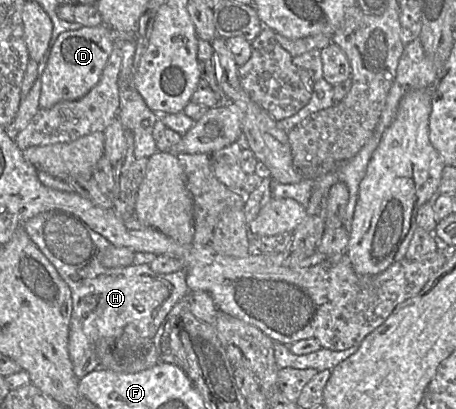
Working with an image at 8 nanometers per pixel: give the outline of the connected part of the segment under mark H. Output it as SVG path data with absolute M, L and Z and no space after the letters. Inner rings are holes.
M57 210L44 212L24 222L22 227L71 290L73 308L68 350L78 379L100 367L96 351L96 344L99 339L118 338L127 325L135 327L145 339L155 338L171 309L190 292L186 283L187 273L185 269L166 274L154 272L149 264L132 264L119 268L103 266L99 260L99 254L110 243L82 220L69 213Z

